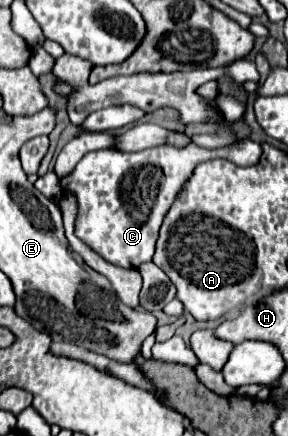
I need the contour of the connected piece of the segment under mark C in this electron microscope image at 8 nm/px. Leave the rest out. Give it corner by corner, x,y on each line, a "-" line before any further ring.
242,140
232,148
220,150
206,150
193,142
184,148
162,144
138,154
106,148
88,152
60,184
64,190
72,190
78,198
78,238
110,264
120,268
138,268
152,260
162,220
170,204
174,204
180,194
180,188
188,182
188,176
192,176
196,164
212,158
226,158
238,166
252,166
260,156
262,148
252,140

